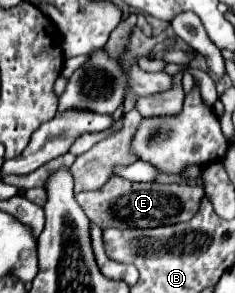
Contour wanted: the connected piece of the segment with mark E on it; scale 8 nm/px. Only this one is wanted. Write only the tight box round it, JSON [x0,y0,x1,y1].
[78,177,204,227]

